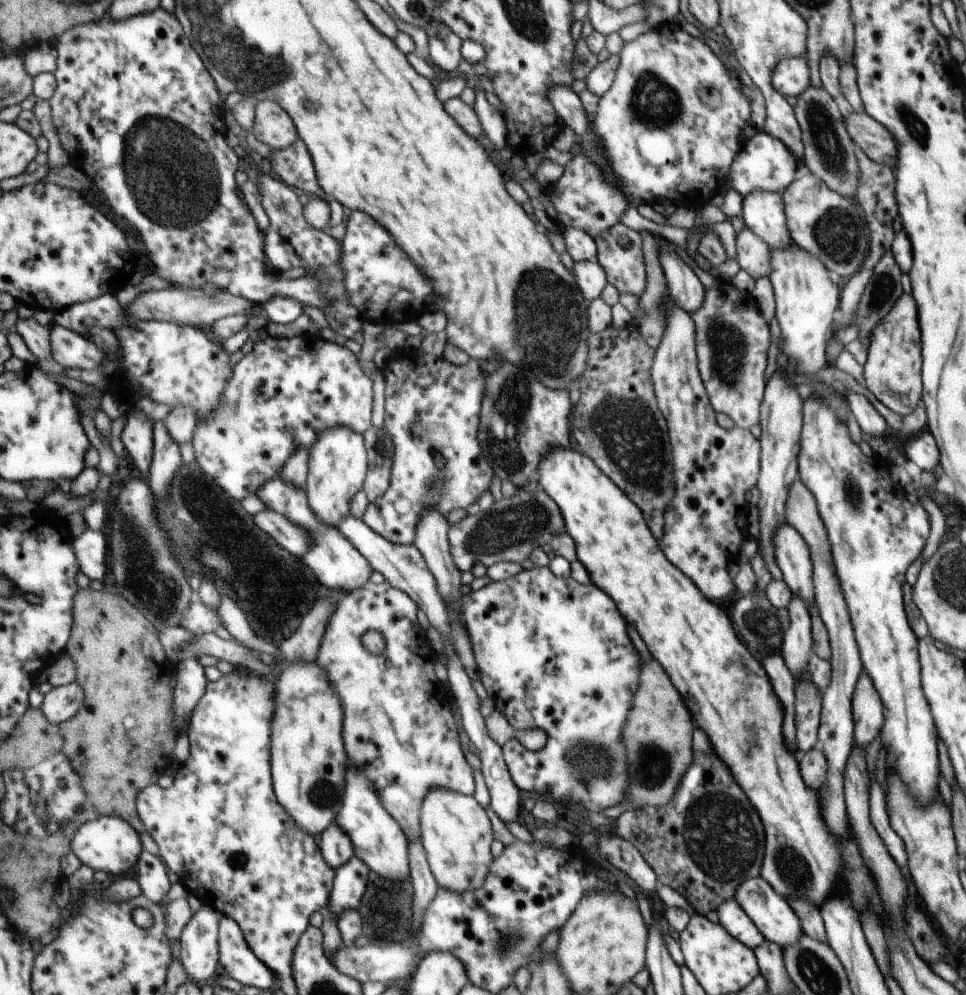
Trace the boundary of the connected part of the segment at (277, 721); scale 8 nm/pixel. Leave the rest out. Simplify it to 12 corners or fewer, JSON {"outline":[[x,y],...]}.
{"outline":[[324,666],[277,677],[275,794],[307,834],[337,822],[342,702]]}

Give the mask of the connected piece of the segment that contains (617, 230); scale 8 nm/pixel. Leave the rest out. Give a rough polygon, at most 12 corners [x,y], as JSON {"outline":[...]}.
{"outline":[[617,222],[596,234],[595,260],[618,293],[646,279],[640,234]]}

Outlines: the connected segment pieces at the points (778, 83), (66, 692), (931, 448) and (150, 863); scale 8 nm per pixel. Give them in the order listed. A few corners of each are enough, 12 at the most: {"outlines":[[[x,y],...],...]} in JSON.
{"outlines":[[[805,57],[774,66],[771,84],[782,96],[798,97],[809,86]],[[77,682],[53,687],[41,710],[51,723],[73,718],[85,704]],[[927,430],[903,446],[908,459],[923,472],[938,464],[938,448]],[[143,851],[138,860],[143,895],[165,904],[172,887],[161,856]]]}

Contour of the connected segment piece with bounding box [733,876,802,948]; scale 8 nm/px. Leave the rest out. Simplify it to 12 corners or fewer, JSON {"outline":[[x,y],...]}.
{"outline":[[760,876],[733,900],[765,941],[796,944],[802,928],[788,902]]}

